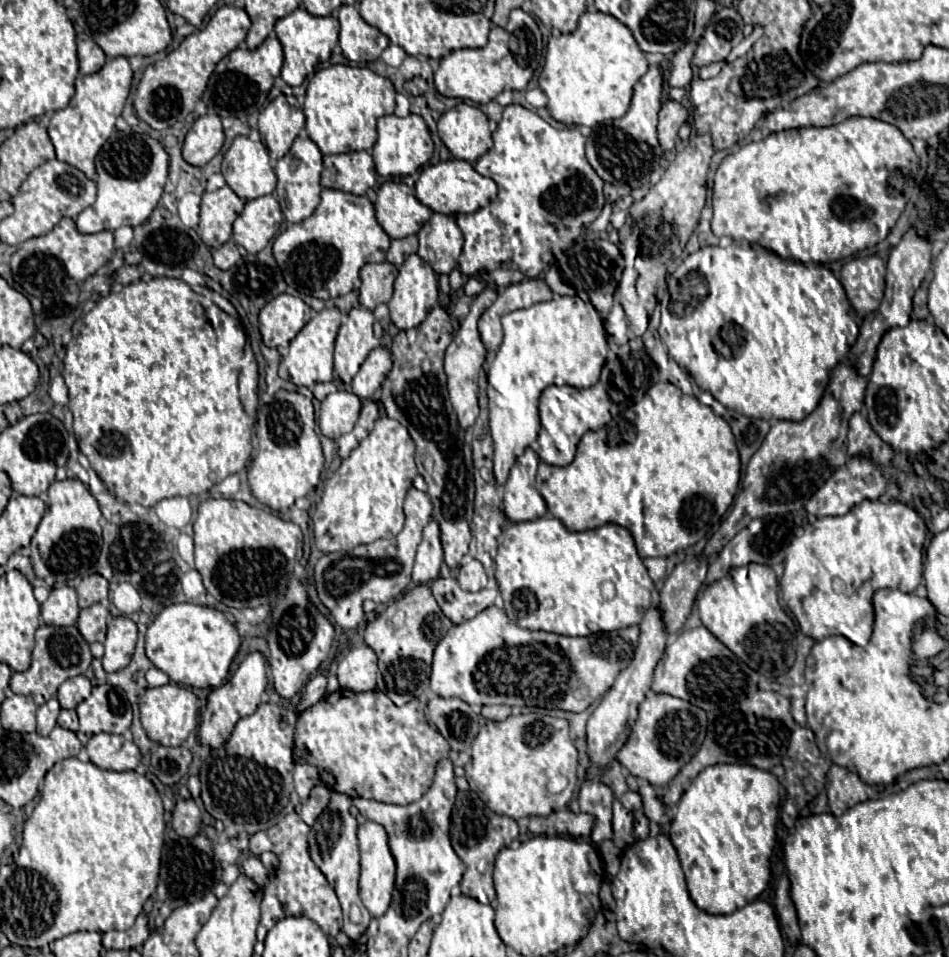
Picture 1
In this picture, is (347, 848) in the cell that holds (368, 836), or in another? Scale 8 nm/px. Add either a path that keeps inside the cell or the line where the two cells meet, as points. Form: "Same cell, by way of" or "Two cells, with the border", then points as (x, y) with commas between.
Two cells, with the border (360, 822), (357, 832), (360, 850), (360, 877), (358, 881), (359, 896), (363, 901), (365, 908), (367, 908), (367, 910), (371, 913), (372, 917)

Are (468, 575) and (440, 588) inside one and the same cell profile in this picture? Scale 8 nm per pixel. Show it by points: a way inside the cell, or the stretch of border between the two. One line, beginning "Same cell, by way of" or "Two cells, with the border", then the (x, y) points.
Two cells, with the border (454, 575), (457, 579), (457, 582), (459, 583), (459, 586), (463, 590), (469, 592), (478, 592), (479, 590), (485, 589), (486, 587), (490, 586)

